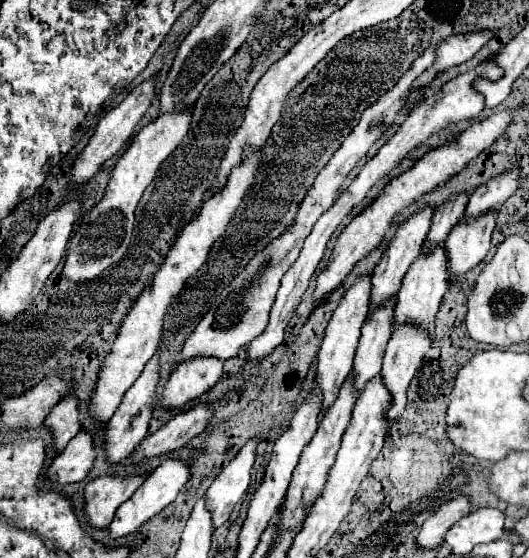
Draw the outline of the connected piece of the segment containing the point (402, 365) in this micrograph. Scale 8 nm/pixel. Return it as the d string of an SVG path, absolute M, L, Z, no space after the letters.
M402 323L400 327L396 327L396 331L392 333L388 347L386 347L386 355L384 355L384 365L382 365L382 379L386 383L386 387L392 393L392 407L388 409L388 421L390 427L394 425L394 419L404 411L406 405L406 389L424 357L424 353L428 351L432 339L428 335L428 331L420 331L420 327L412 327L412 323Z

